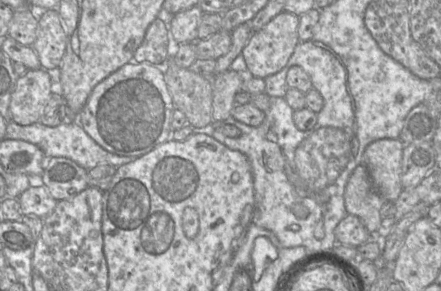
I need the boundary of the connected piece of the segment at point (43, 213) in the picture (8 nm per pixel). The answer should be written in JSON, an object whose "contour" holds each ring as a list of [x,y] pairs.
{"contour":[[[29,176],[30,187],[17,197],[24,216],[44,218],[56,207],[55,200],[43,183],[42,176]]]}

